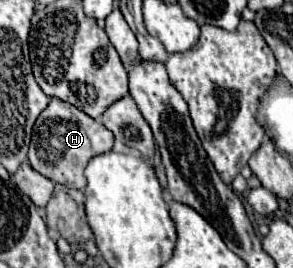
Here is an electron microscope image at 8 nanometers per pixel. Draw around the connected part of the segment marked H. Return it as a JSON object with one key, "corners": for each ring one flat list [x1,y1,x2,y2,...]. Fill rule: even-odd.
{"corners":[[52,98,48,108,38,116,34,124,28,160,36,172,50,178,54,184,64,184,76,190,84,190,86,164,90,162,90,158,110,152,112,146,114,146,114,134,104,124,98,124,94,118,82,114,82,110,70,106,68,102]]}

